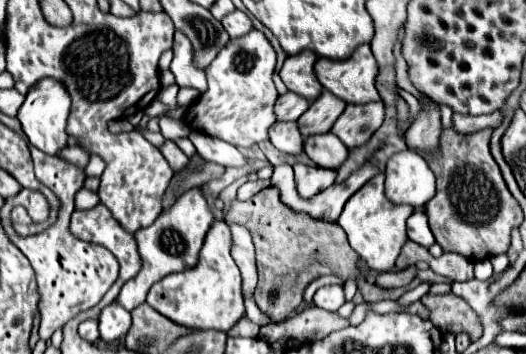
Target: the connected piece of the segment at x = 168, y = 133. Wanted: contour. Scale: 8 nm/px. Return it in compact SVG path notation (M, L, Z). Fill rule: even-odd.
M160 115L158 121L160 121L160 131L162 131L162 135L164 135L166 139L172 139L172 141L174 141L174 139L186 137L186 135L190 133L188 125L184 125L182 121L170 119L170 117L166 117L166 115Z

